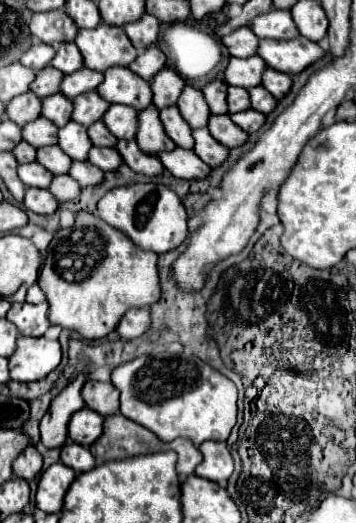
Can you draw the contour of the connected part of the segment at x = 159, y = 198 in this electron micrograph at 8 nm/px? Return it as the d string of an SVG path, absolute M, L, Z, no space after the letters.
M131 184L131 186L119 186L109 190L97 204L99 216L119 228L121 232L127 232L127 236L145 250L151 250L155 254L165 254L177 246L181 246L189 234L187 230L187 212L177 196L169 186L165 184Z

